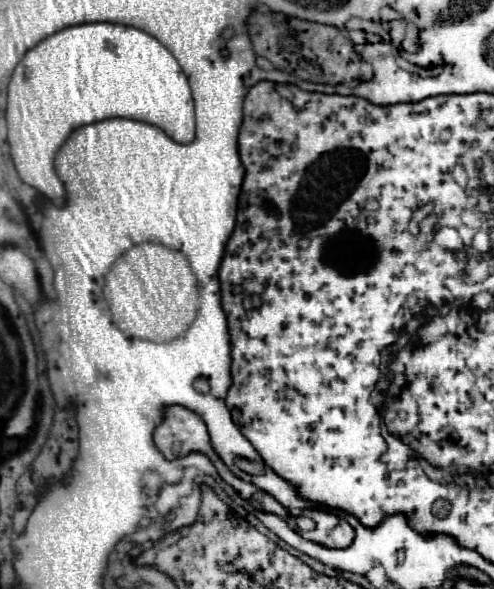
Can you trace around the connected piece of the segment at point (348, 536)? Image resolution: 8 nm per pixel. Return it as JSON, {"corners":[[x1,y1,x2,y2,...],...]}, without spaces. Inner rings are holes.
{"corners":[[306,510,306,516,312,518,316,526,310,532,298,530,302,538,330,548,346,548,354,540,354,530,346,520,338,520,334,514,324,510]]}

